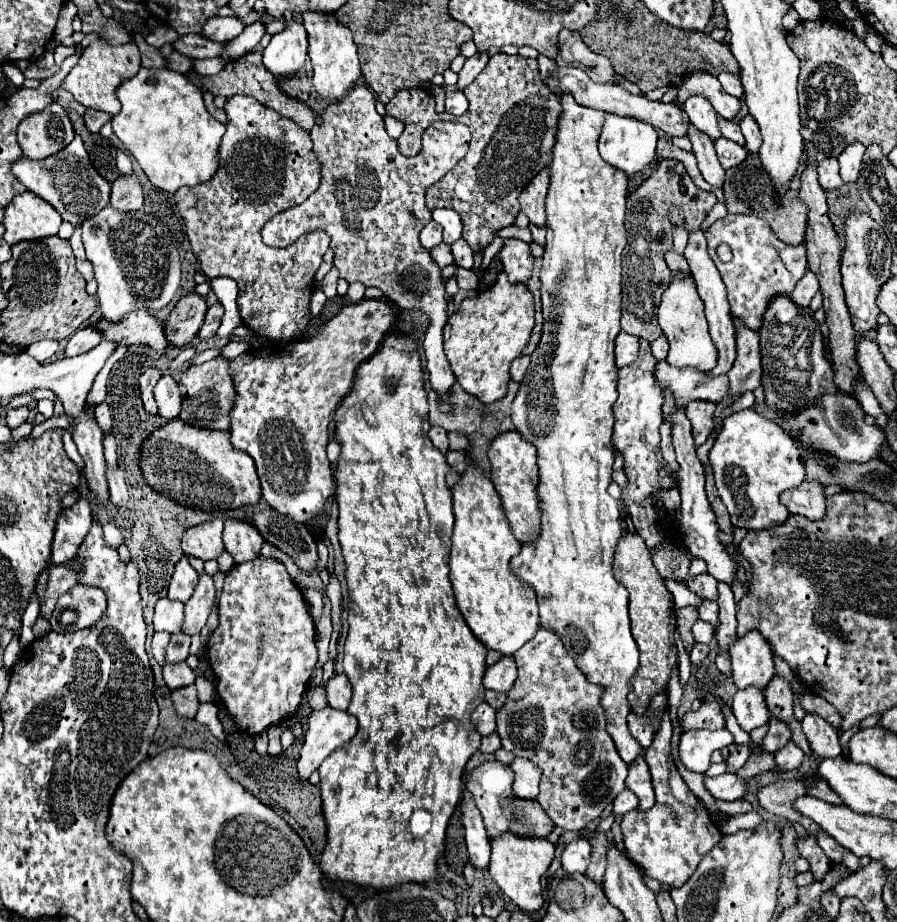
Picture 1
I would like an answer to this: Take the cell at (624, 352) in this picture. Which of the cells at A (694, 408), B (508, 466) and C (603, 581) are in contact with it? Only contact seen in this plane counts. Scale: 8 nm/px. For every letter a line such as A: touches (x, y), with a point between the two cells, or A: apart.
A: apart
B: apart
C: touches (613, 351)

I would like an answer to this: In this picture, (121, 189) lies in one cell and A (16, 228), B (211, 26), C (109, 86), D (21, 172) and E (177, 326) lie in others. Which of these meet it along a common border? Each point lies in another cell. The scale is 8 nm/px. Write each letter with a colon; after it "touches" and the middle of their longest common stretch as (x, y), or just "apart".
A: apart
B: apart
C: apart
D: touches (109, 193)
E: apart

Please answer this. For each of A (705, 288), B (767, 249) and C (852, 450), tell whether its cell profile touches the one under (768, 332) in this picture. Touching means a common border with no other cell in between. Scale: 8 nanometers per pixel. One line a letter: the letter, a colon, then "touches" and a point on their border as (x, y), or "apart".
A: apart
B: touches (766, 307)
C: touches (800, 410)

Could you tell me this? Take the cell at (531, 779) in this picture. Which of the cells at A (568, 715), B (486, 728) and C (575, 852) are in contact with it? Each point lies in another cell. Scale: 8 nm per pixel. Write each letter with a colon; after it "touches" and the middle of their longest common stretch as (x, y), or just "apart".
A: touches (539, 768)
B: apart
C: apart

